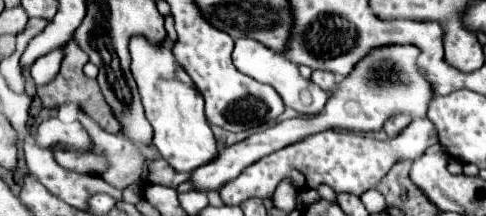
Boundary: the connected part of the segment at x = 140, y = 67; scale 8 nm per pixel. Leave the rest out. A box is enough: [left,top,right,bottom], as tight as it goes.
[131,36,219,172]

